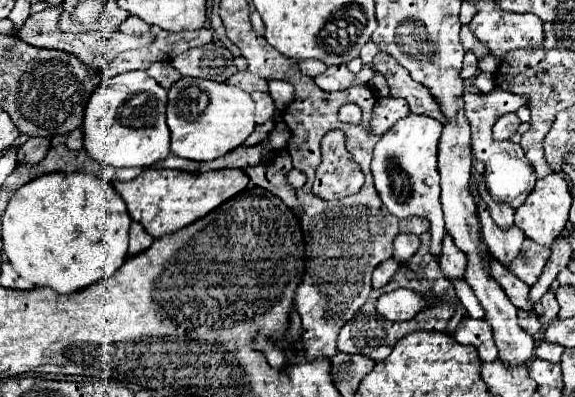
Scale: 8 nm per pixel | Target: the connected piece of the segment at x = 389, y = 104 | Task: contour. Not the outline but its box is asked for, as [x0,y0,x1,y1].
[369,98,409,136]

